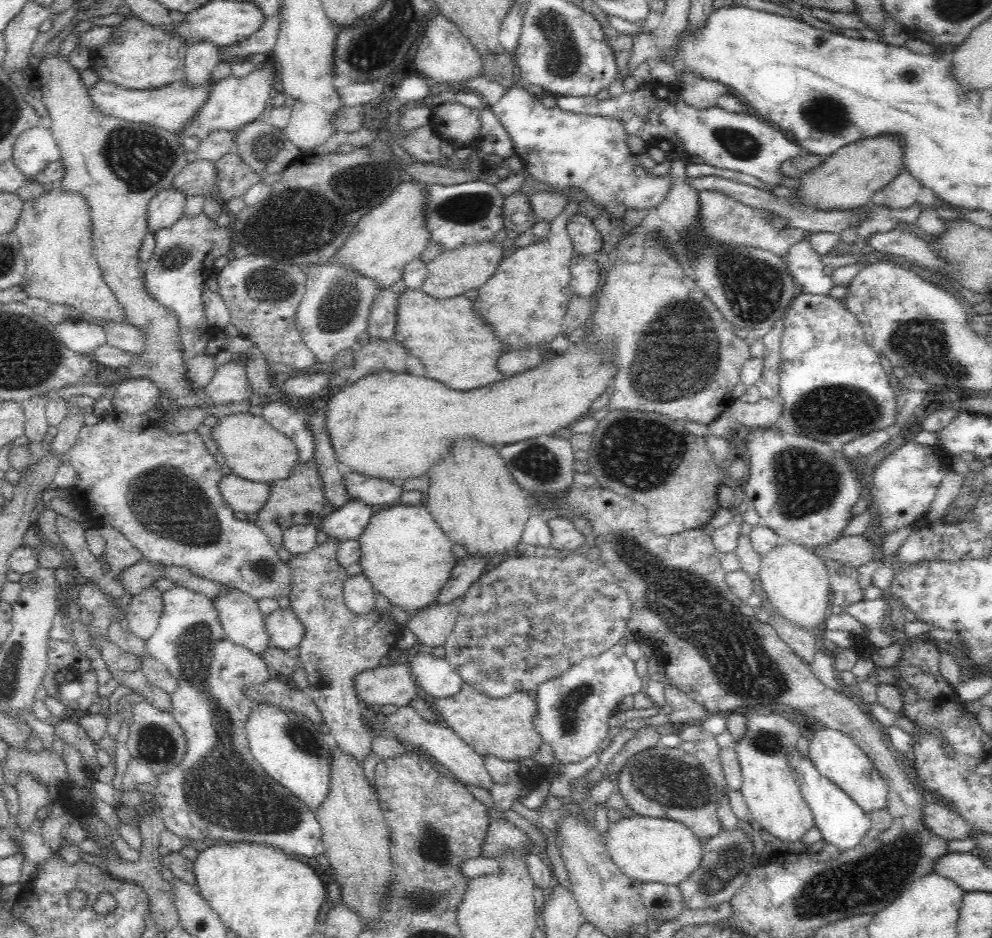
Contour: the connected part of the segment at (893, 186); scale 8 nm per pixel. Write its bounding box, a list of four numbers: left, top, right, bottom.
[871,170,923,210]

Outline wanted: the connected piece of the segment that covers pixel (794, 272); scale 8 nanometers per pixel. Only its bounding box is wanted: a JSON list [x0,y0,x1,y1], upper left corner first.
[786,235,834,295]

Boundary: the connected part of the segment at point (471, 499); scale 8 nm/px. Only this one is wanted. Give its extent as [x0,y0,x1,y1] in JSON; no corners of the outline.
[428,439,534,568]

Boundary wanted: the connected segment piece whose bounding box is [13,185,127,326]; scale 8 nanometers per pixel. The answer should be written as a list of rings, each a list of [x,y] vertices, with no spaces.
[[[55,185],[48,194],[43,193],[37,200],[25,202],[13,233],[18,237],[21,253],[25,258],[20,287],[28,295],[73,308],[82,321],[92,325],[127,323],[126,311],[104,280],[102,269],[94,256],[90,211],[86,201],[79,194],[64,192]]]

